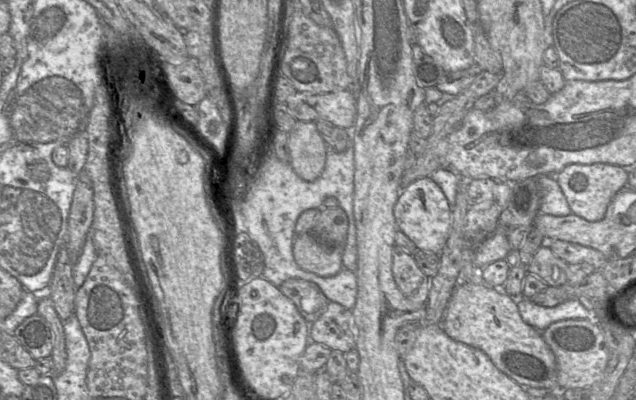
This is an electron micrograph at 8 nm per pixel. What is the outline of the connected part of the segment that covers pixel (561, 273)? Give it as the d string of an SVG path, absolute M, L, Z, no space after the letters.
M543 245L527 266L527 272L542 279L550 287L567 284L567 264L558 258L548 245Z

